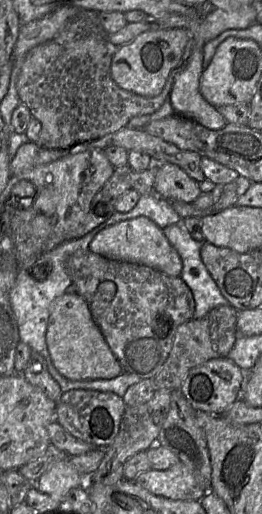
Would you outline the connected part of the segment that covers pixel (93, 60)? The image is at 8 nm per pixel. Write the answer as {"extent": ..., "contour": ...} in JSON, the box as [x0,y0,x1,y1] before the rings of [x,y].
{"extent":[17,18,187,149],"contour":[[[73,18],[71,19],[64,27],[63,31],[60,32],[53,39],[41,43],[39,45],[34,46],[27,53],[24,63],[21,68],[20,75],[17,80],[17,91],[19,94],[19,98],[21,103],[25,104],[30,112],[32,117],[36,118],[41,123],[41,131],[37,141],[35,142],[38,146],[49,148],[49,149],[71,149],[73,146],[76,146],[79,142],[85,142],[89,140],[95,140],[101,138],[105,135],[114,133],[124,127],[127,126],[128,122],[138,116],[149,115],[161,108],[164,102],[168,99],[173,84],[175,82],[175,78],[179,75],[182,70],[185,68],[187,61],[183,61],[171,72],[169,75],[167,82],[162,90],[162,92],[156,97],[143,97],[132,92],[121,89],[112,79],[111,77],[111,61],[112,55],[108,52],[107,49],[107,36],[103,37],[100,35],[94,26],[94,24],[87,19]]]}

